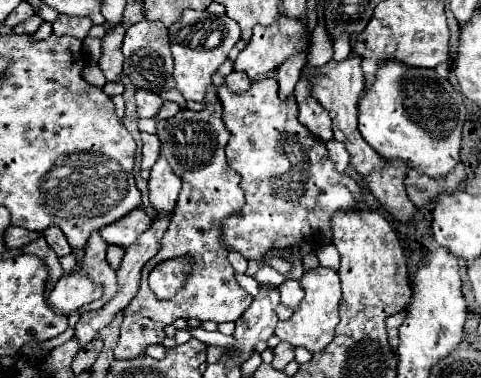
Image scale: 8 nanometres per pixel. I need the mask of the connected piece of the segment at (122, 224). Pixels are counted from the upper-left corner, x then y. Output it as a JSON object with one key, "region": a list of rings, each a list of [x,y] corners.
{"region":[[[143,208],[133,210],[129,216],[117,220],[115,224],[105,226],[99,234],[103,236],[103,240],[107,244],[117,244],[123,248],[129,248],[131,244],[135,244],[139,240],[139,236],[143,232],[147,232],[151,226],[151,218],[145,216]]]}

